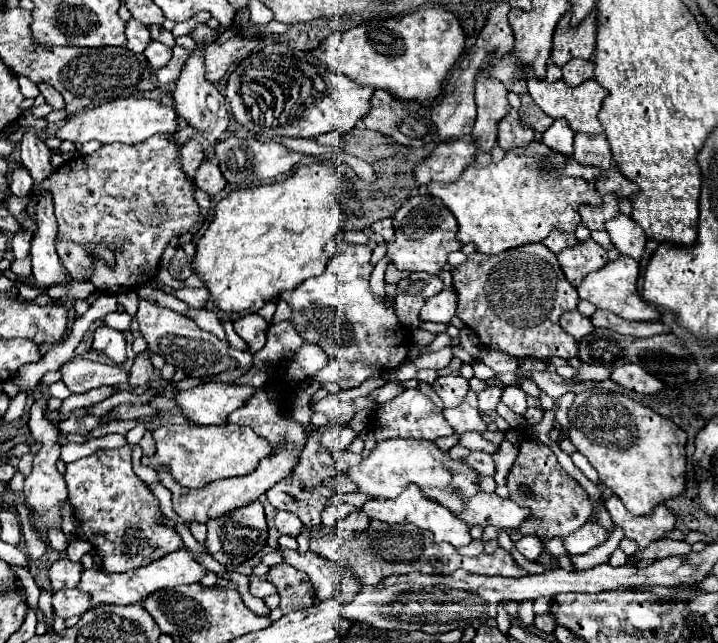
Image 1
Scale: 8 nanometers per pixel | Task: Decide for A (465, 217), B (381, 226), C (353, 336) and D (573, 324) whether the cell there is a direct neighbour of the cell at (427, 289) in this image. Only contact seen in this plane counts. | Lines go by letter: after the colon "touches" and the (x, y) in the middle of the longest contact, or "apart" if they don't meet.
A: apart
B: apart
C: touches (398, 317)
D: apart

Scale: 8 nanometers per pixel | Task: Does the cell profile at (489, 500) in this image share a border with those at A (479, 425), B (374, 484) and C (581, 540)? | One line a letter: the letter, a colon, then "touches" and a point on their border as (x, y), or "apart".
A: apart
B: touches (467, 502)
C: apart

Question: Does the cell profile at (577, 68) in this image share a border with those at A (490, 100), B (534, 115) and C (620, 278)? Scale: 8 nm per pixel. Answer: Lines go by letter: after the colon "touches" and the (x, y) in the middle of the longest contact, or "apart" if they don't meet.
A: apart
B: apart
C: apart

